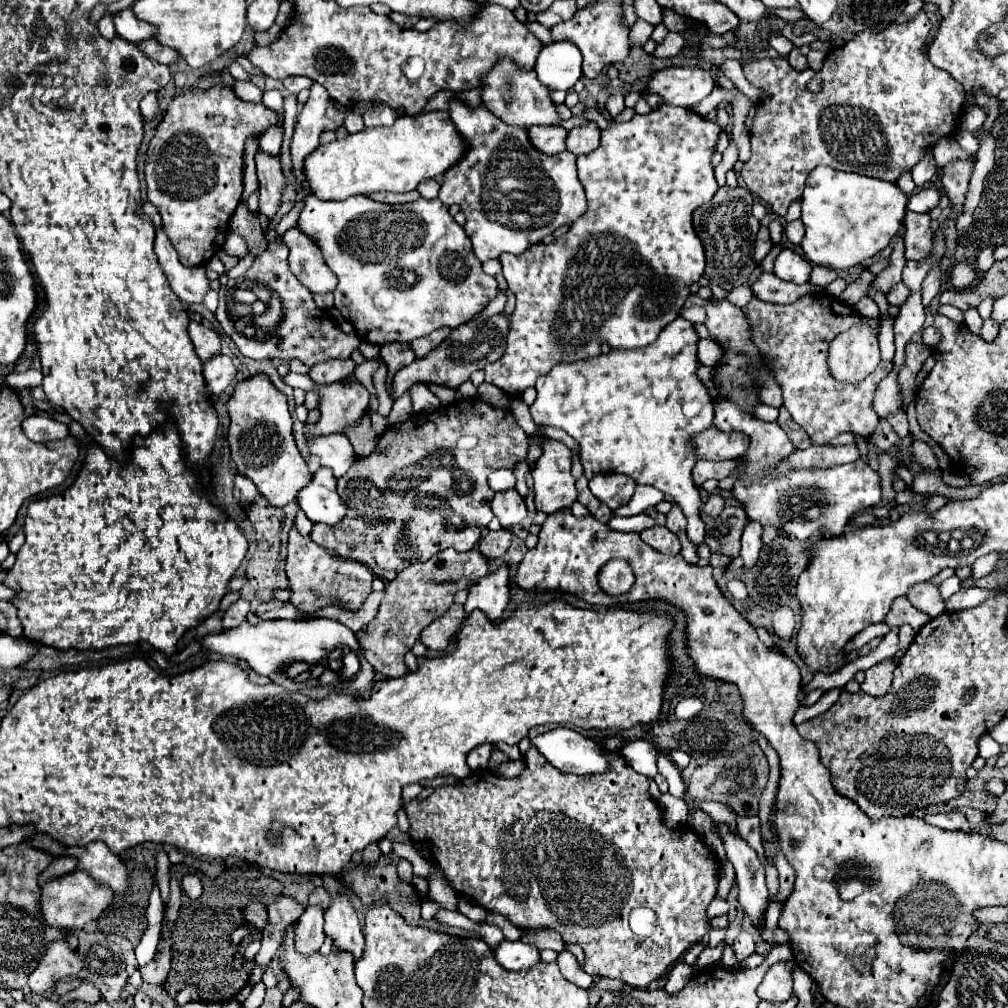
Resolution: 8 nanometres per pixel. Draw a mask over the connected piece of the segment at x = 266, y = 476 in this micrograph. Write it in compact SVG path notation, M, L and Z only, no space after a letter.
M256 374L234 386L226 406L230 414L228 442L236 470L248 476L272 506L286 506L296 500L300 488L312 480L312 474L294 444L286 396L276 390L266 374Z

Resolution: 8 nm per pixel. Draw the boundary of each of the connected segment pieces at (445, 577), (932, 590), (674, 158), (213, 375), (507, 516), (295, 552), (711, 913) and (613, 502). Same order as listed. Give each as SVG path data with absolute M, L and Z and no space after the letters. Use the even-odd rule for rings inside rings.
M446 548L426 562L414 562L406 566L394 580L386 584L386 596L380 602L376 618L356 632L362 656L370 660L374 670L384 678L404 676L408 672L404 664L404 654L420 638L420 632L432 620L442 616L442 612L446 612L458 590L468 590L486 574L488 560L476 548L468 552Z
M922 582L916 584L916 588L912 588L908 592L908 600L912 602L912 606L928 616L938 616L944 612L944 600L940 598L938 586L932 586L930 582Z
M662 104L660 108L652 110L650 114L634 114L632 120L628 122L616 122L612 118L608 118L608 128L600 132L600 146L584 156L578 156L578 178L586 190L586 198L590 208L586 210L586 214L582 218L578 218L570 230L556 238L550 244L534 244L530 246L526 252L514 256L514 254L500 254L500 262L502 262L502 272L504 278L508 282L508 288L516 294L516 310L512 312L512 324L510 324L510 334L508 334L508 342L506 342L506 352L500 360L496 360L494 364L488 364L484 368L486 372L486 382L498 386L500 390L504 390L506 394L518 398L522 396L522 392L530 386L536 384L536 378L550 372L552 364L566 360L566 362L576 362L576 360L586 360L590 356L600 354L600 342L606 340L612 348L640 348L640 346L648 346L652 344L658 334L662 332L664 326L668 326L672 320L676 320L680 316L680 310L686 302L686 298L690 296L690 286L696 284L702 276L704 276L704 268L706 268L706 250L702 240L698 238L694 224L692 224L692 212L710 202L712 196L718 192L718 184L714 180L714 168L710 164L710 156L716 150L716 140L720 134L720 126L716 122L708 122L706 118L698 116L696 112L688 110L688 108L678 108L678 106L668 106ZM562 324L586 324L586 340L582 344L576 342L564 342L562 340Z
M216 354L204 362L204 378L206 378L206 386L212 394L212 398L218 400L220 394L224 394L228 390L228 386L234 382L236 368L228 356Z
M506 490L502 494L496 492L494 500L492 500L492 510L496 514L496 518L500 520L502 528L512 528L514 524L522 522L528 514L526 504L524 504L524 496L518 494L518 490Z
M296 524L290 528L286 574L288 574L290 590L292 590L290 602L304 612L318 610L326 604L338 604L348 610L358 610L360 604L372 592L372 578L374 578L372 572L364 564L328 554L328 550L318 546L310 536L302 536Z
M718 896L710 902L710 906L708 906L708 910L706 910L706 914L708 914L710 920L716 918L716 916L722 916L722 914L726 914L726 912L728 912L728 902L726 902L726 900L720 900Z
M600 472L590 480L592 494L604 502L608 508L616 510L630 502L636 490L636 482L626 474L614 474L614 472Z

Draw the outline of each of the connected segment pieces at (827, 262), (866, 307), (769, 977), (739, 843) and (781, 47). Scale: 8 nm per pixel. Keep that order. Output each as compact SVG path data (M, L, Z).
M830 166L814 168L802 194L802 222L806 236L800 246L806 260L840 270L872 258L898 234L904 222L906 202L908 196L896 182L856 172L840 172Z
M868 296L860 299L854 306L854 310L861 316L867 318L878 317L880 314L878 305Z
M782 960L768 968L762 984L758 986L758 996L770 1002L782 1002L792 994L792 970L794 960Z
M718 826L718 832L724 838L728 860L734 864L734 870L736 870L736 884L740 888L738 902L744 908L744 912L750 916L752 926L760 934L764 934L766 932L764 914L770 904L764 868L756 852L738 834L732 834L726 826Z
M780 32L770 34L770 40L768 40L768 42L770 42L770 46L772 46L778 54L782 54L782 56L784 56L784 54L788 54L788 52L794 48L794 44L792 44L786 36L782 36Z

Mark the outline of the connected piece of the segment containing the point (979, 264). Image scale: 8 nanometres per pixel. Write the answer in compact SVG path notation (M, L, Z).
M984 248L984 250L978 254L978 258L976 258L976 272L982 276L982 274L990 268L992 262L994 262L992 250L990 250L990 248Z

